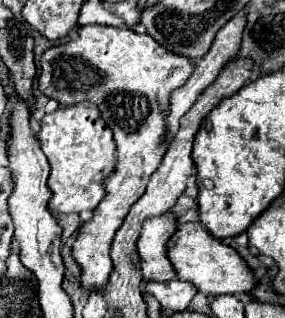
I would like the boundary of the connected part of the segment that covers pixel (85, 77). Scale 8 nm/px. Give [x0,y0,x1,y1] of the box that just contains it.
[38,24,194,292]

